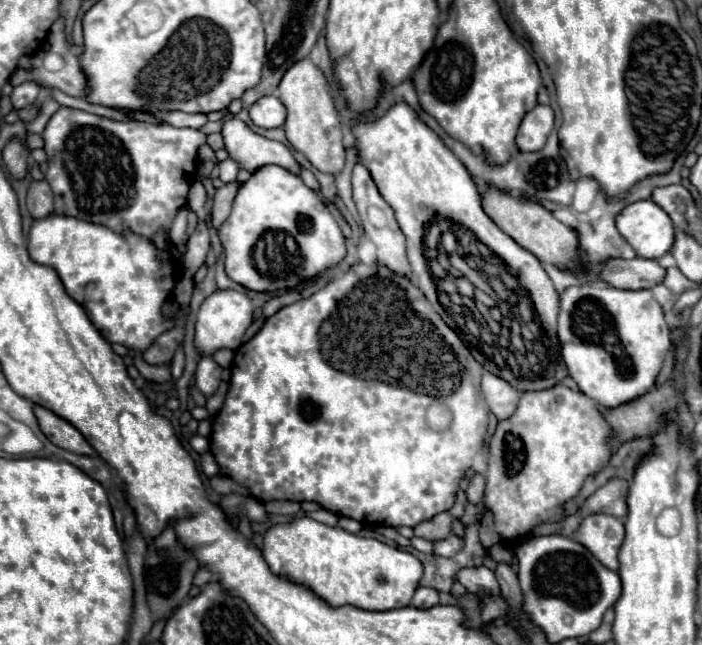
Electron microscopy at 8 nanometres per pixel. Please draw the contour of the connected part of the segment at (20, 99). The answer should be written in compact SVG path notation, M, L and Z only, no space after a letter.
M25 81L21 85L17 85L11 93L11 101L15 105L15 109L23 109L31 103L35 103L41 95L41 87L35 81Z

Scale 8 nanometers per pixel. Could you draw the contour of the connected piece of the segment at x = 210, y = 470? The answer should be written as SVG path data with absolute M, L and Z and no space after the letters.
M209 451L201 455L201 469L203 469L203 473L205 473L207 477L219 475L219 465L215 463L215 459L213 459L213 455L211 455Z

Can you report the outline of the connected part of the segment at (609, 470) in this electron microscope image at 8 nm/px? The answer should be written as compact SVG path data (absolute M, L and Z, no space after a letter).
M635 439L635 441L625 443L625 445L611 457L611 461L609 461L599 473L589 475L589 477L585 479L585 485L583 485L579 497L565 507L567 515L573 515L573 513L579 509L579 505L581 505L593 491L597 491L601 485L605 485L609 479L621 477L621 479L625 479L625 481L631 483L631 479L633 479L633 475L635 475L635 469L637 469L637 465L639 465L639 459L645 457L647 453L651 453L651 449L653 449L653 443L651 443L649 439Z

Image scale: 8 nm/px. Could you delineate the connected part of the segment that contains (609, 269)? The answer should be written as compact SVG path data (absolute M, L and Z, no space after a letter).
M611 259L607 261L601 279L617 289L653 289L665 279L665 269L653 259Z

